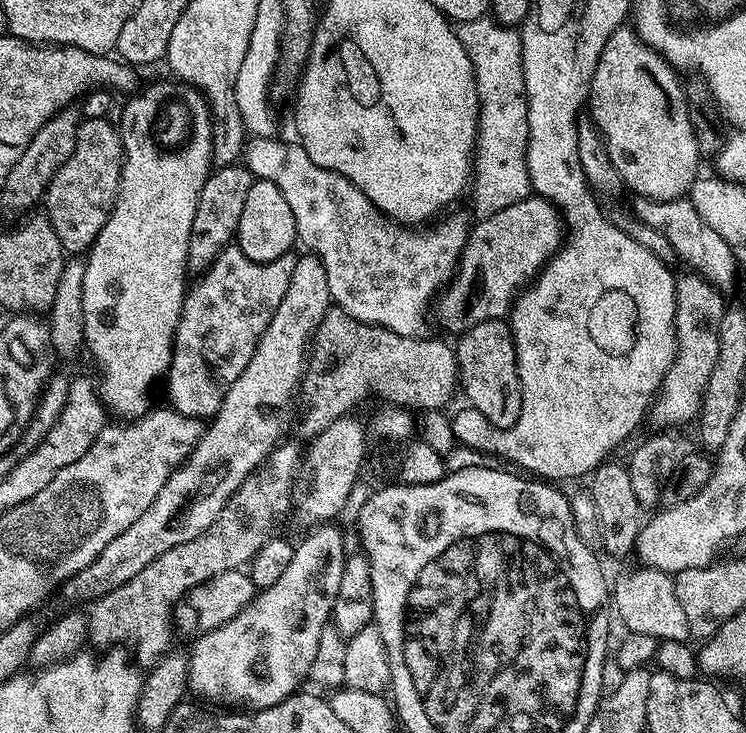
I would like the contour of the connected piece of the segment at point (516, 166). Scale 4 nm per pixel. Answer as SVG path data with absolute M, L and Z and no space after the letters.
M490 16L459 23L457 36L462 42L467 56L475 68L475 84L478 86L480 118L476 135L476 155L473 157L473 179L470 197L474 216L484 219L522 202L533 191L530 174L526 166L526 146L528 145L528 99L522 70L522 42L516 28L505 28Z

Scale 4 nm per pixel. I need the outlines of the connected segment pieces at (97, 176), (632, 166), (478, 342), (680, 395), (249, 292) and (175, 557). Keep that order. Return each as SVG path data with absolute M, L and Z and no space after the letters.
M108 118L85 119L74 142L74 154L62 162L42 197L43 207L48 207L46 215L50 226L54 226L54 234L58 234L65 253L84 254L91 249L102 226L106 226L112 216L112 207L120 193L123 165L124 144L120 141L119 127Z
M621 26L614 30L614 34L610 34L602 50L602 58L598 58L598 66L594 70L594 78L588 91L586 108L587 111L592 111L589 112L590 119L596 123L606 142L606 150L610 154L610 162L614 162L614 170L622 174L625 189L648 200L679 200L687 197L691 193L692 183L698 179L701 171L699 168L702 157L690 124L684 85L681 78L676 76L679 76L677 69L654 51L637 34L635 27Z
M507 319L487 320L478 326L469 328L459 335L455 341L456 361L460 371L459 391L464 392L466 399L472 403L472 408L479 419L490 422L495 428L512 428L518 422L518 414L522 414L522 382L516 369L516 347L512 341L512 330Z
M688 270L685 271L685 276L682 274L676 276L676 347L678 349L676 354L676 361L673 362L670 370L668 371L668 376L664 380L664 387L660 389L660 394L657 396L656 401L652 403L652 410L650 413L650 420L653 420L657 424L657 429L668 430L671 424L684 424L687 420L692 419L692 421L699 417L700 407L702 406L702 398L704 397L704 391L706 390L706 382L710 382L710 373L714 371L714 362L718 362L718 346L720 345L720 327L722 326L722 314L724 313L726 307L726 296L725 293L720 292L708 279L701 276L698 271Z
M233 242L216 255L209 268L203 269L201 276L204 277L193 288L191 285L185 291L176 337L172 343L172 361L166 373L167 403L175 408L178 414L201 422L211 421L215 416L226 398L226 390L230 390L230 386L234 386L234 378L238 378L238 374L246 370L246 362L250 362L266 326L270 326L270 318L274 318L278 302L282 302L282 297L290 287L295 265L296 256L292 252L282 254L282 258L274 258L274 262L258 264L246 258L239 244Z
M281 443L248 475L210 530L190 542L182 542L182 546L174 546L174 550L166 550L166 554L154 558L146 570L138 570L138 575L130 578L130 582L92 601L86 612L88 640L96 643L100 650L109 646L127 646L134 653L135 663L140 666L157 664L168 655L173 647L176 605L190 590L218 574L251 565L258 550L275 533L272 531L276 523L287 512L289 515L292 489L302 467L302 448L288 443Z

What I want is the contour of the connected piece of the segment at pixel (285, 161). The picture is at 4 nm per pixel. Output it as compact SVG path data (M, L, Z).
M251 137L245 143L243 163L251 170L253 177L274 182L285 195L293 211L297 241L322 262L331 298L337 309L350 314L356 321L378 325L402 337L425 337L426 312L428 310L429 313L437 294L452 279L468 240L469 223L458 216L450 216L444 223L437 223L436 230L419 230L389 221L348 179L336 171L314 165L305 148L298 142L290 144L279 140L273 137Z

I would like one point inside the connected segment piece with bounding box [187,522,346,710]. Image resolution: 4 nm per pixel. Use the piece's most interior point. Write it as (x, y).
(260, 657)

